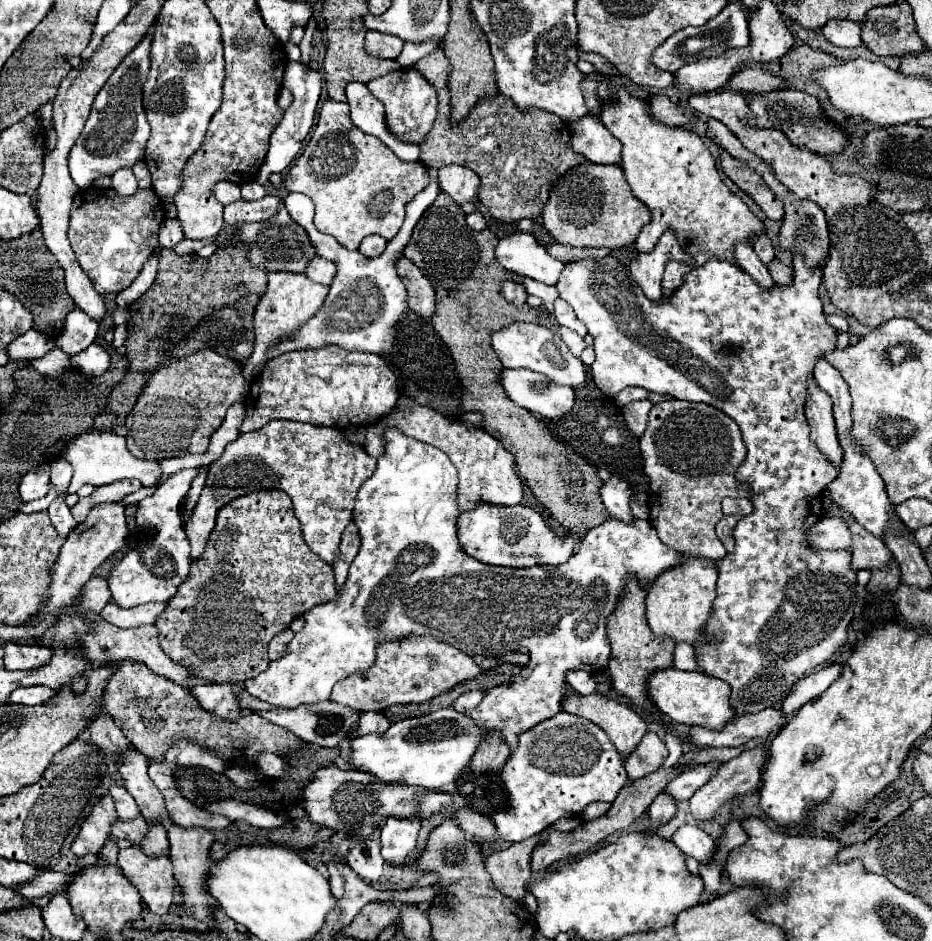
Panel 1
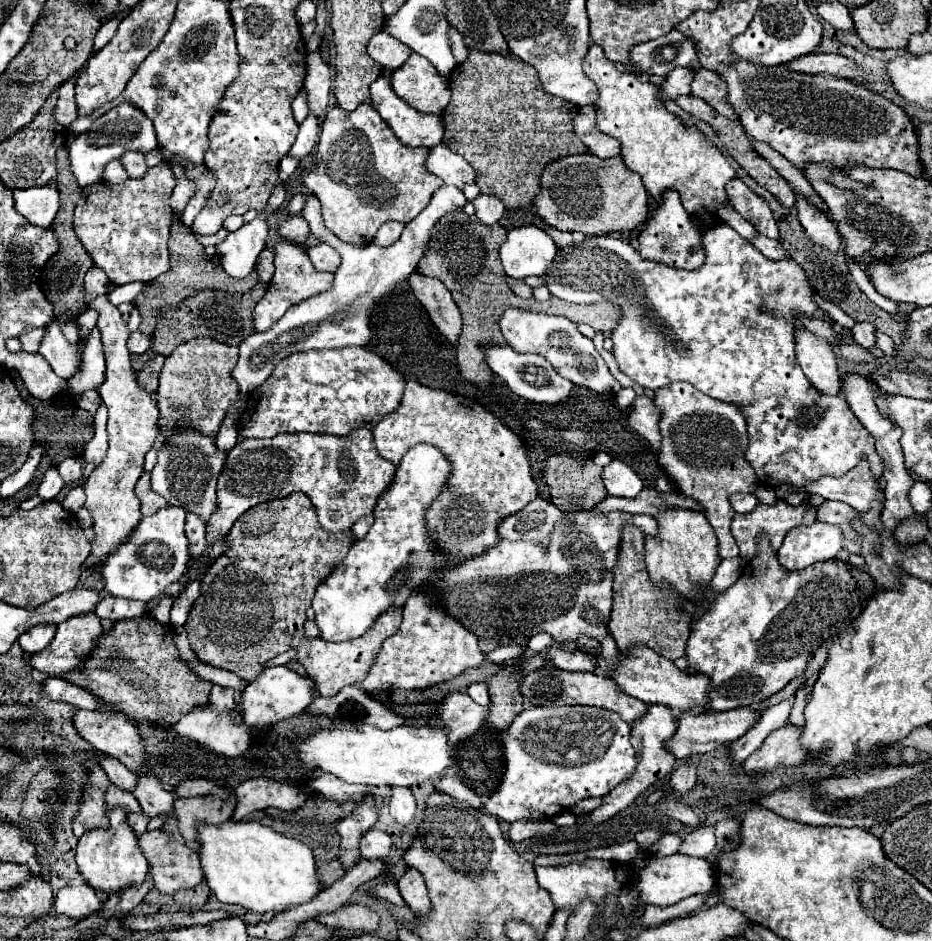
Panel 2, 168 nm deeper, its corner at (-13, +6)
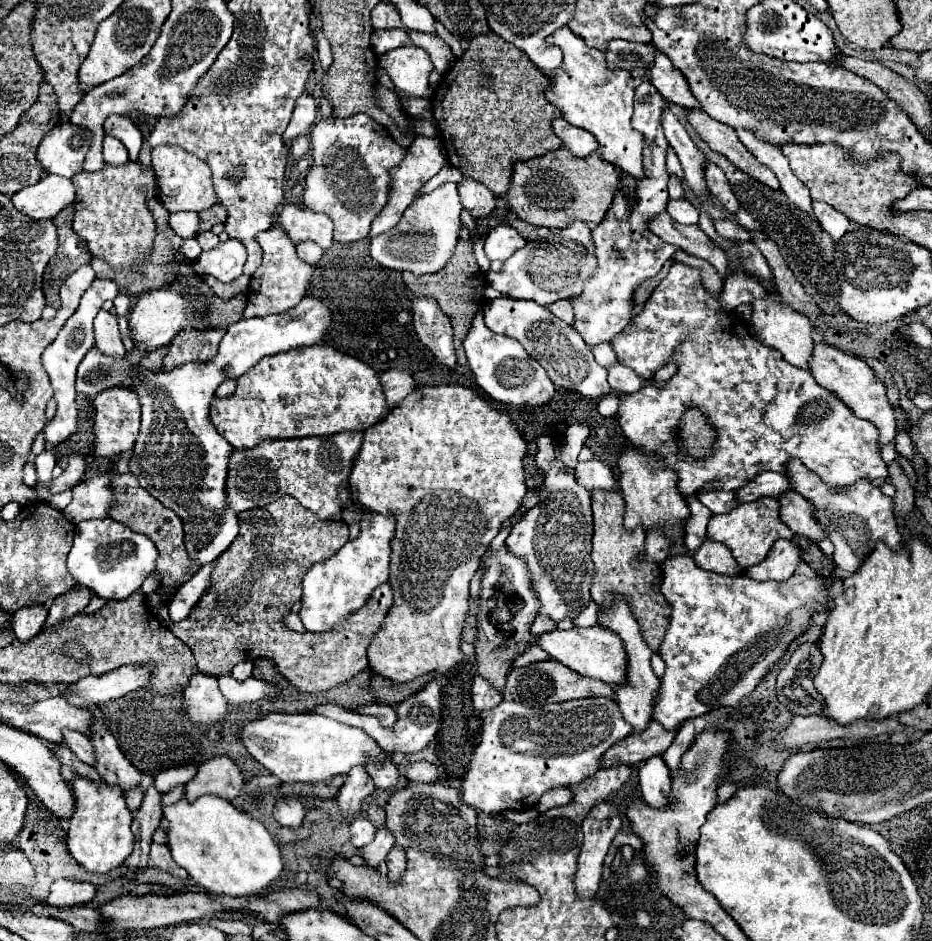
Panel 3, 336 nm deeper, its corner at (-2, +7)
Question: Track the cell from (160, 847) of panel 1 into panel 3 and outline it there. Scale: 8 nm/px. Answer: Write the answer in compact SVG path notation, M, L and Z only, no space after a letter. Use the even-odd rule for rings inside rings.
M96 713L96 721L92 725L92 745L96 749L96 755L100 757L100 765L96 765L96 771L108 785L116 785L122 791L142 789L140 771L124 757L116 739L106 729L100 713Z

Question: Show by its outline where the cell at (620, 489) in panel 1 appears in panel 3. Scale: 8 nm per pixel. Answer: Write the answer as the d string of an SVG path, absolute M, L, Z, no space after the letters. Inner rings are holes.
M592 459L592 461L586 461L586 463L578 465L576 481L582 487L586 487L588 491L594 491L594 489L618 491L620 489L618 479L614 477L614 471L608 465L604 465L602 461L598 461L598 459Z

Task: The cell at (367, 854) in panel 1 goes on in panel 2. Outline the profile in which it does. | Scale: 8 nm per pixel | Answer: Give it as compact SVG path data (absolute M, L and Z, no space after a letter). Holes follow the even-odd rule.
M371 828L363 834L359 850L367 858L385 858L391 852L391 838L377 828Z

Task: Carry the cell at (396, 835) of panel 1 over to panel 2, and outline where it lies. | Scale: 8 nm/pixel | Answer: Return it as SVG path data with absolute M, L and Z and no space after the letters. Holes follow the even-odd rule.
M393 786L393 788L391 788L389 810L391 810L391 816L393 816L397 822L409 824L409 822L415 818L415 812L417 812L417 804L415 804L415 798L413 798L413 794L411 794L411 788Z

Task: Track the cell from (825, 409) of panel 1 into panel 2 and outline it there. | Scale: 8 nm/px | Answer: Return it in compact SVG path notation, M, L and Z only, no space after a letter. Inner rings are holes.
M795 328L795 356L811 384L821 394L839 394L841 378L833 346L805 328Z

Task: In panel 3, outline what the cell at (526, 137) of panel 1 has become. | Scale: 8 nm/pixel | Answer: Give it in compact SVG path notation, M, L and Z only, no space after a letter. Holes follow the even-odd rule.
M494 33L480 35L442 75L434 97L432 113L450 165L486 185L496 197L510 189L512 167L564 143L554 135L552 121L562 111L546 99L548 79L532 67L528 57Z

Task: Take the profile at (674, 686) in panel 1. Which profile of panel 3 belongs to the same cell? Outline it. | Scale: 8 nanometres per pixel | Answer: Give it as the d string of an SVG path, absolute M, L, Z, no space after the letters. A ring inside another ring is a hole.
M600 625L588 627L588 629L580 629L574 627L570 631L548 631L544 635L538 637L538 645L550 653L552 659L560 661L562 665L570 667L572 671L590 677L590 679L598 679L604 681L612 687L620 687L626 685L626 677L628 677L628 653L624 649L624 641L620 639L620 635L616 635L610 629L604 629Z

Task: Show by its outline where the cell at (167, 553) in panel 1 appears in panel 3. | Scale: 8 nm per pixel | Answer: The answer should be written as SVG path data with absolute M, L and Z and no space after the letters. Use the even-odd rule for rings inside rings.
M114 519L80 521L76 525L74 545L68 553L68 571L78 585L88 587L98 597L122 601L134 595L144 579L156 571L156 559L158 549L144 533L136 533Z

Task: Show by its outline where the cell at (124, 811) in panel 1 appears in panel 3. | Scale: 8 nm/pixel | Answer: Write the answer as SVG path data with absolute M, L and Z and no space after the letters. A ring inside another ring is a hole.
M64 729L64 735L66 735L66 745L70 747L70 751L86 765L94 767L96 765L96 751L94 751L94 745L88 737L84 737L82 733L78 731L66 731Z

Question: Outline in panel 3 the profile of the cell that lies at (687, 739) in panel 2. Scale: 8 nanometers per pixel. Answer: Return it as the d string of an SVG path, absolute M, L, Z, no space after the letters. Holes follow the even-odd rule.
M652 721L652 725L648 725L648 729L644 733L640 733L636 737L628 735L624 741L620 741L620 745L616 745L616 749L610 749L608 761L604 761L604 767L612 765L616 761L636 765L636 763L648 761L650 757L664 755L664 751L670 747L674 735L676 735L676 729L668 731L658 721Z

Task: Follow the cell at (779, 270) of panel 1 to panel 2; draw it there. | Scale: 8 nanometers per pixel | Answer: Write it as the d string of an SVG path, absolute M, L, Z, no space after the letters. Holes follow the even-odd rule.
M759 234L759 238L755 238L753 246L767 258L771 260L781 260L781 258L789 258L789 254L785 252L785 248L779 244L779 240L771 240L763 234Z

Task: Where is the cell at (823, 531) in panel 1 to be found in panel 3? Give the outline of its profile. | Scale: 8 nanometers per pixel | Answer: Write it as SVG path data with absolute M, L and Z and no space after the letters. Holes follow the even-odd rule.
M780 539L772 545L768 557L754 565L748 567L744 573L758 581L768 581L768 579L776 579L776 581L784 581L788 577L792 577L792 573L796 571L798 563L802 561L802 549L792 541L792 539Z

